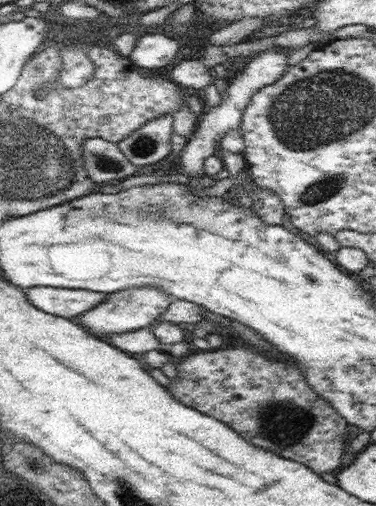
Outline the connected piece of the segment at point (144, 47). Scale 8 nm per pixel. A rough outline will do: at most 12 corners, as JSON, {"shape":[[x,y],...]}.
{"shape":[[145,33],[129,56],[138,68],[158,69],[178,54],[178,41]]}

